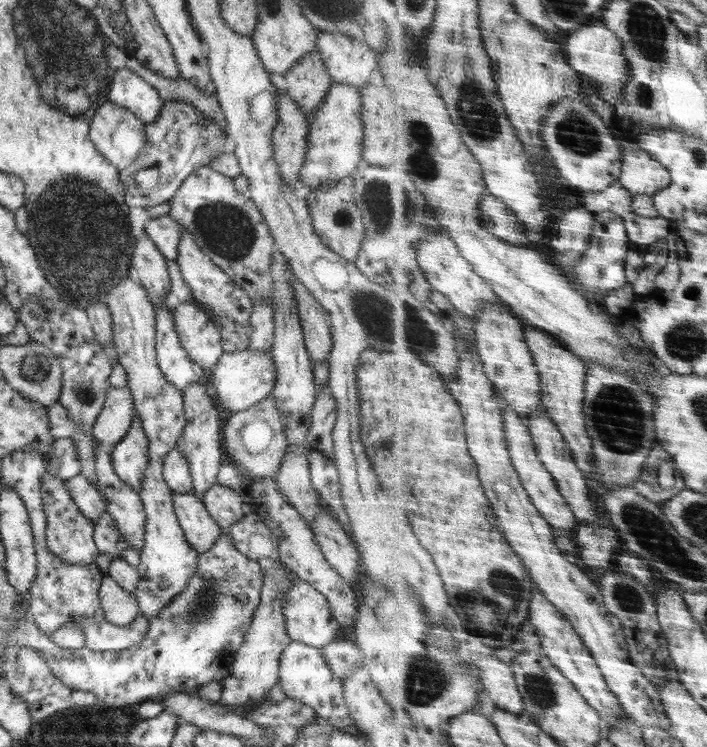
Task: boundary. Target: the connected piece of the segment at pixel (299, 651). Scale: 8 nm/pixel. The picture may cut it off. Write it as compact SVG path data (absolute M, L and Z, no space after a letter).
M290 641L288 648L282 651L282 656L280 656L279 683L287 698L310 706L317 717L321 717L330 725L334 725L336 729L344 731L353 724L348 705L344 699L343 680L338 679L332 673L332 669L328 667L320 649L307 646L303 642Z

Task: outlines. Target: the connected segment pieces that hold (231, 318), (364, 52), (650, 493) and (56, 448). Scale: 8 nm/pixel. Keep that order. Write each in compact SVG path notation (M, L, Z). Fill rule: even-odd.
M182 231L180 244L178 244L177 263L182 278L190 286L195 303L205 308L209 318L215 323L222 339L224 353L235 353L248 348L252 332L250 318L253 312L253 303L247 298L246 291L237 284L208 258L206 252L200 250L198 244L192 239L192 234Z
M320 30L317 51L333 82L361 88L377 79L377 52L364 41Z
M658 443L658 446L652 450L651 456L648 457L642 476L635 484L640 494L663 506L670 499L678 496L681 491L687 489L687 484L680 468L675 468L676 485L673 490L664 489L660 486L660 470L662 470L662 464L666 464L666 462L675 463L675 458Z
M59 438L52 442L50 450L48 450L51 461L47 466L47 472L68 480L81 474L81 464L79 461L78 451L74 447L74 441L68 438Z

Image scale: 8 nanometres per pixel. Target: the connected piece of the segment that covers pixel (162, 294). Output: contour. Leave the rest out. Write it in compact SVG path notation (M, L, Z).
M146 232L143 238L135 239L131 260L133 275L146 289L152 305L166 303L167 296L170 294L166 261Z

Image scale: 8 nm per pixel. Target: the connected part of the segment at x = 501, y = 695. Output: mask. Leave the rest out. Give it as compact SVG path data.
M480 656L476 664L480 666L482 683L496 706L523 715L526 712L525 698L518 689L511 666L494 656Z

